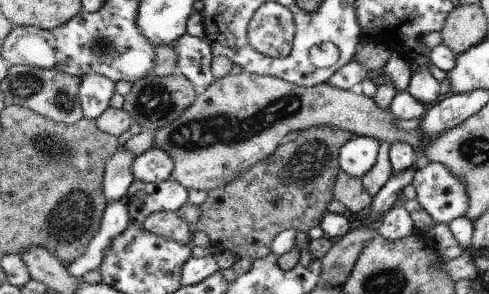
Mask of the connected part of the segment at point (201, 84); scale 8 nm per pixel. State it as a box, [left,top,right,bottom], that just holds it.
[172,33,215,91]

